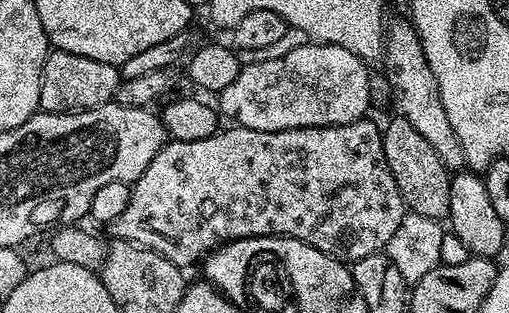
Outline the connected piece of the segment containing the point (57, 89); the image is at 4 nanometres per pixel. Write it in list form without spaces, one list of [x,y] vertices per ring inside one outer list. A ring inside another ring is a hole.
[[[54,49],[44,61],[38,106],[48,115],[67,115],[73,111],[96,109],[117,96],[119,82],[120,71],[115,64],[92,61],[92,57],[80,57],[76,53]]]

